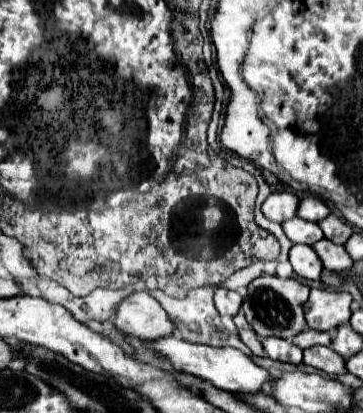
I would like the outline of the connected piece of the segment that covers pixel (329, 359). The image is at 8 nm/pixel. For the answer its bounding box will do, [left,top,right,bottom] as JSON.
[303,347,347,373]

